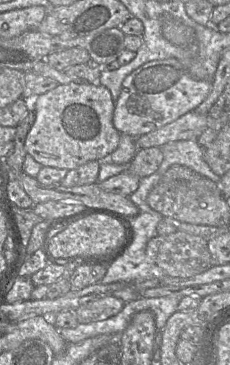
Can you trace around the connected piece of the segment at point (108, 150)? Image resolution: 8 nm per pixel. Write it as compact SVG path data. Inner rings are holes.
M68 83L38 95L32 100L35 120L25 139L25 151L42 166L71 170L93 160L102 160L110 155L120 141L120 132L113 125L115 102L111 92L101 84Z

